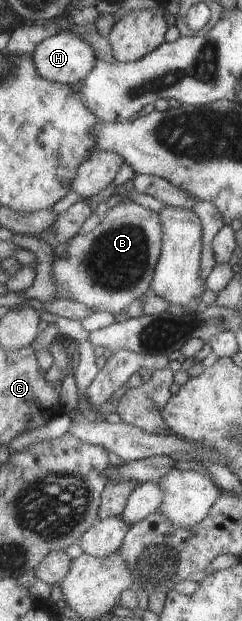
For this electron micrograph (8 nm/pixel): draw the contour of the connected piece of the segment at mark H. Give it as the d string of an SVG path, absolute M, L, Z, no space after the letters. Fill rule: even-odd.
M62 31L43 40L32 54L45 79L75 86L95 66L95 49L72 31Z

